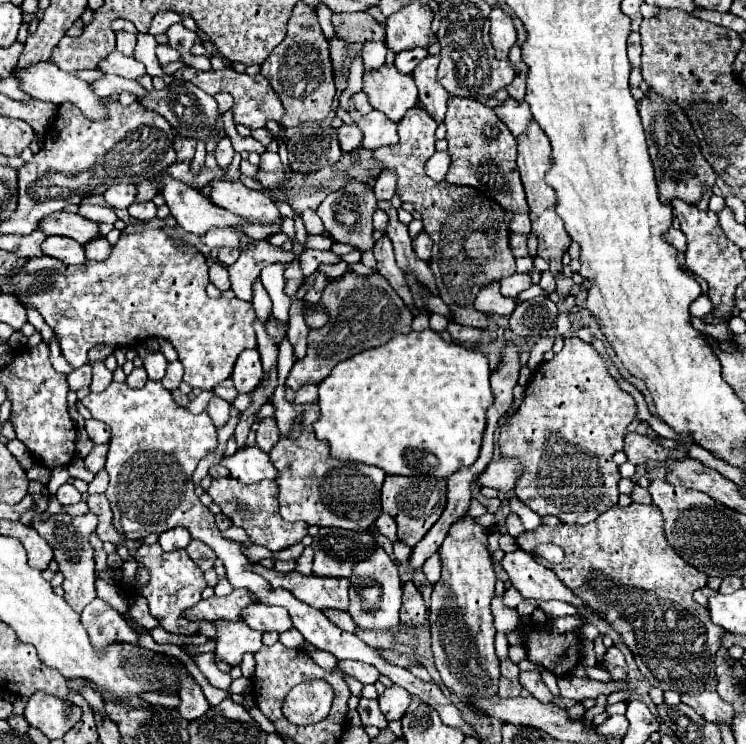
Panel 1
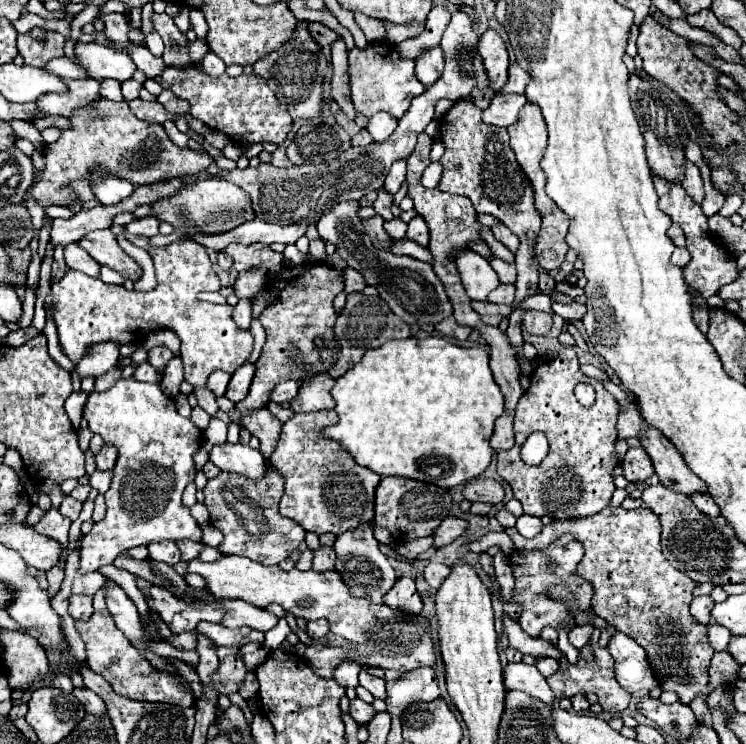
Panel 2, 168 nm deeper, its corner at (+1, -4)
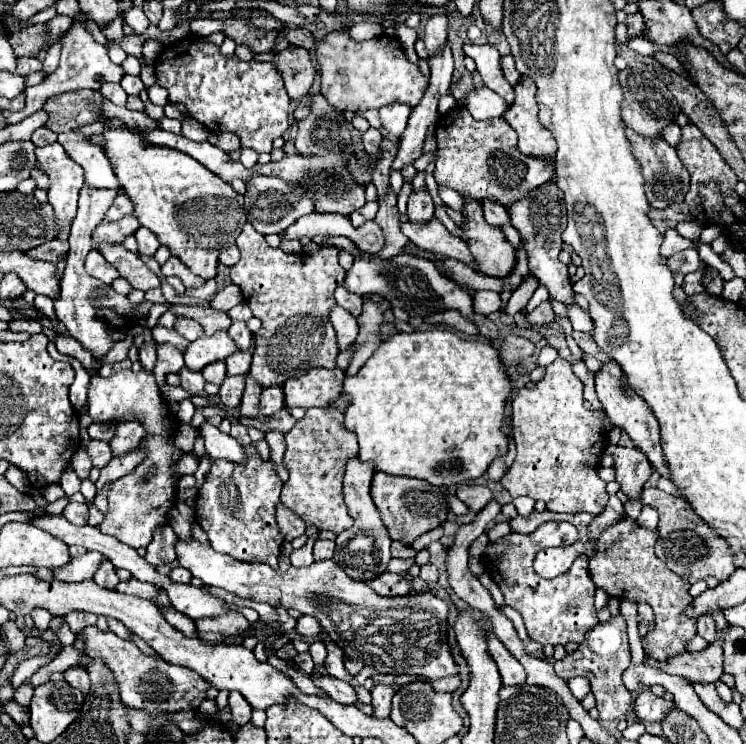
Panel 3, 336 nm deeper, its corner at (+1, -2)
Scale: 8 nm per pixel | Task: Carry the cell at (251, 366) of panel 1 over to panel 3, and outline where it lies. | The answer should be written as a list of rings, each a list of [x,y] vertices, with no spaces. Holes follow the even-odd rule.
[[[227,376],[225,382],[221,384],[219,398],[225,408],[237,408],[241,404],[243,396],[243,376]]]

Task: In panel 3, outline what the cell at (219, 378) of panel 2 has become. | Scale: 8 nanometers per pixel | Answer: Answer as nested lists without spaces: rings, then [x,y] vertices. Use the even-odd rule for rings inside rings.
[[[211,362],[201,370],[201,374],[207,382],[213,382],[213,384],[219,386],[219,384],[223,384],[223,380],[227,376],[225,374],[225,362]]]

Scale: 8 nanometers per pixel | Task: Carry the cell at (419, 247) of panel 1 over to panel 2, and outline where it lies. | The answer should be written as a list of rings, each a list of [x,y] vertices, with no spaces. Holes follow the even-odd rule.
[[[417,216],[417,218],[413,218],[409,222],[409,228],[407,228],[407,236],[405,238],[407,240],[413,240],[415,244],[419,244],[423,248],[429,246],[429,228],[427,228],[427,224],[425,224],[425,220],[421,216]]]

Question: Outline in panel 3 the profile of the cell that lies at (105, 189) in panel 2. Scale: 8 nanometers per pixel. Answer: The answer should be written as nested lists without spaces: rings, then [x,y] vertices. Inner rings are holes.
[[[65,132],[59,134],[59,144],[65,148],[71,160],[75,160],[85,170],[85,182],[99,188],[121,188],[115,172],[111,170],[109,160],[101,146],[91,142],[91,136],[81,132]]]

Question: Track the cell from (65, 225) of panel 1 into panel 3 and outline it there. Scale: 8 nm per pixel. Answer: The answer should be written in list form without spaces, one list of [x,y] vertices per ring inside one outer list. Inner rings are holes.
[[[103,246],[101,254],[109,264],[113,264],[119,270],[119,274],[125,280],[129,280],[133,288],[147,292],[161,286],[161,280],[145,266],[139,254],[129,252],[125,246]]]

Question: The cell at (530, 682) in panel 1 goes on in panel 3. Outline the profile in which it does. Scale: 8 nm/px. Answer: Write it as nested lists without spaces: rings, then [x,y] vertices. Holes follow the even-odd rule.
[[[487,632],[485,638],[487,638],[489,654],[491,654],[491,658],[495,660],[497,668],[499,668],[499,674],[501,674],[501,678],[503,678],[503,684],[505,684],[505,686],[525,684],[527,674],[525,674],[523,666],[519,664],[519,660],[501,644],[501,640],[499,640],[493,632]]]

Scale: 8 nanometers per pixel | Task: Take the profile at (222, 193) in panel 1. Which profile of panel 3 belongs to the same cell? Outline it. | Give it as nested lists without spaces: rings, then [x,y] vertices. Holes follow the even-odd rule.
[[[105,118],[101,122],[105,124],[101,134],[105,138],[105,156],[123,192],[135,204],[133,214],[139,224],[155,232],[161,246],[169,248],[193,274],[203,280],[215,278],[219,254],[235,244],[247,222],[243,196],[191,156],[167,146],[145,144],[141,134],[127,128],[111,128]]]

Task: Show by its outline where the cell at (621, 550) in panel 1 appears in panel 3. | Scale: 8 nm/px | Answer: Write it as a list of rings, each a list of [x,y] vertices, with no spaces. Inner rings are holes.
[[[545,510],[541,514],[533,512],[529,516],[517,516],[509,524],[511,524],[513,532],[529,534],[531,530],[539,528],[543,522],[549,522],[549,520],[567,520],[577,528],[579,542],[571,545],[571,548],[587,552],[589,572],[591,572],[591,578],[597,588],[603,588],[609,596],[615,596],[615,598],[651,604],[651,608],[655,610],[655,630],[651,630],[647,634],[647,638],[643,640],[643,646],[647,648],[649,656],[663,660],[663,658],[671,658],[675,654],[685,652],[687,640],[697,634],[695,622],[691,622],[691,618],[683,616],[683,612],[693,602],[693,598],[689,594],[689,582],[683,582],[675,572],[671,572],[655,556],[655,552],[653,552],[653,546],[657,540],[655,532],[645,530],[639,522],[633,522],[631,518],[621,518],[617,524],[605,528],[597,542],[589,542],[587,534],[589,534],[589,524],[591,524],[593,516],[583,514],[583,512],[581,514],[555,514],[549,510]]]

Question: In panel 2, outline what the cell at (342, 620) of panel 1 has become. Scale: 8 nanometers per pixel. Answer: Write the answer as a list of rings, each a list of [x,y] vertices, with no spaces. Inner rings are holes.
[[[321,618],[321,620],[315,620],[315,622],[309,622],[309,624],[307,624],[307,634],[309,634],[311,638],[315,638],[315,640],[327,636],[327,634],[329,634],[329,622],[323,620],[323,618]]]

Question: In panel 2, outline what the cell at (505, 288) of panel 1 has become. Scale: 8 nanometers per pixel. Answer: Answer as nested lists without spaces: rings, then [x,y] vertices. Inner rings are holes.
[[[499,284],[495,292],[491,292],[489,302],[493,304],[511,304],[515,300],[515,284]]]

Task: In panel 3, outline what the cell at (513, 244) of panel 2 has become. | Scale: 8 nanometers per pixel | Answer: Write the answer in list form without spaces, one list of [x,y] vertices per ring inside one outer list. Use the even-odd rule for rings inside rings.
[[[487,198],[481,204],[483,204],[485,220],[491,226],[503,226],[503,224],[509,224],[511,222],[511,220],[507,220],[507,210],[503,206],[499,206],[499,202],[495,202],[495,198]]]

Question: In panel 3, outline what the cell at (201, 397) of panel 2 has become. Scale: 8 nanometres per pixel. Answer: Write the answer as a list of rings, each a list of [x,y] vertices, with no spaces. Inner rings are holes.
[[[183,368],[183,370],[179,372],[179,378],[181,378],[181,388],[185,388],[189,394],[199,396],[199,394],[203,392],[205,378],[203,378],[201,372],[193,372],[193,370]]]

